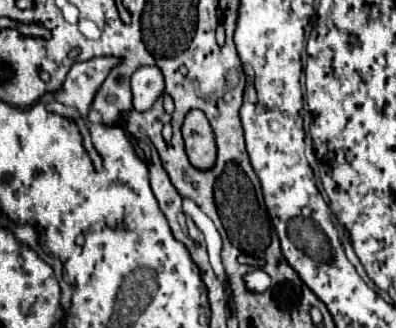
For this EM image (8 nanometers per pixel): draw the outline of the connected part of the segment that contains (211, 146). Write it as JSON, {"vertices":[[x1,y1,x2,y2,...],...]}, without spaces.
{"vertices":[[194,109,186,115,182,125,182,135,190,163,200,171,212,169,216,161,216,143,212,127,202,111]]}

